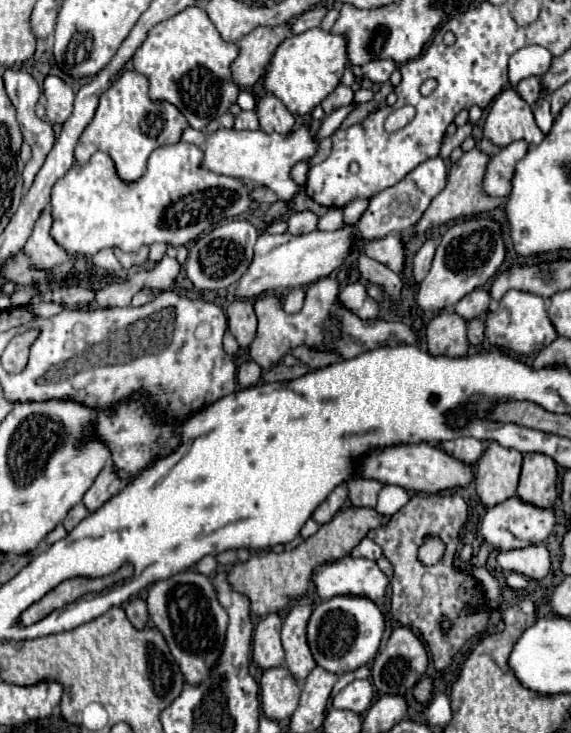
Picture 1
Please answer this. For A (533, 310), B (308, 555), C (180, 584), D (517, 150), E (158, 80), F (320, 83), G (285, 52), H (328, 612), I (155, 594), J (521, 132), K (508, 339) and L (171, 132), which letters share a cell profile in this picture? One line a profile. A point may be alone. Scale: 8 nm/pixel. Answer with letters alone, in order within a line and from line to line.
A K
B
C I
D
E
F G
H
J
L

